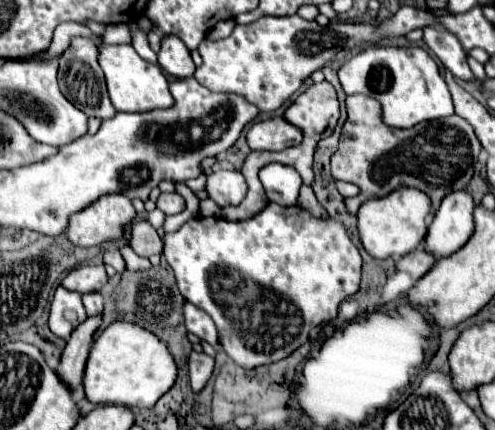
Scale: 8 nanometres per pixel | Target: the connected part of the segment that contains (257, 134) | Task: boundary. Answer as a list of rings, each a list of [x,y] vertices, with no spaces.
[[[280,116],[256,122],[246,134],[246,142],[250,150],[274,150],[274,152],[280,152],[298,144],[300,138],[302,138],[302,132],[290,126]]]

